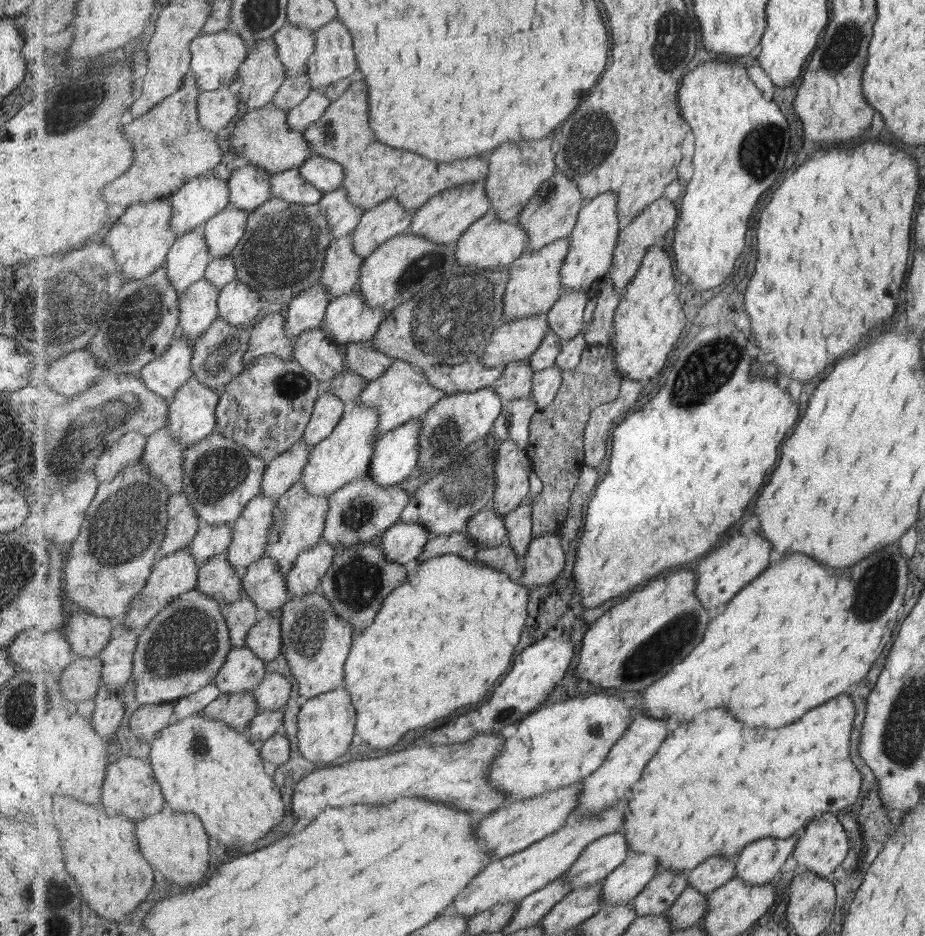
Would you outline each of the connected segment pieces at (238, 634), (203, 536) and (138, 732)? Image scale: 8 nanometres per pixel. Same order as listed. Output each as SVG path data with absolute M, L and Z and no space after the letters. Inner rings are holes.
M249 596L229 603L222 609L223 616L227 619L231 640L235 648L245 647L250 630L259 620L263 613Z
M202 524L199 532L190 544L191 552L203 566L211 557L225 553L233 542L233 524Z
M178 700L172 703L139 706L129 721L131 732L139 741L153 744L156 734L174 721L177 703Z

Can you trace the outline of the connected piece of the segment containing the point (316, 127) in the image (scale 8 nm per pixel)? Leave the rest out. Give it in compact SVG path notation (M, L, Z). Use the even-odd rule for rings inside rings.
M365 78L354 81L333 101L327 112L308 126L305 136L312 146L313 155L326 156L345 168L343 187L348 190L351 202L364 212L393 197L399 198L408 211L417 211L441 191L483 181L490 173L489 160L485 156L481 156L481 160L465 158L455 164L437 164L429 158L423 158L423 154L391 148L380 141L370 125L370 86Z

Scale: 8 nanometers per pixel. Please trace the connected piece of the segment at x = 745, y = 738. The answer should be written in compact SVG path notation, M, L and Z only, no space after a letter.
M839 696L835 698L835 702L827 702L827 706L819 706L815 710L811 710L811 714L805 714L801 722L787 726L787 728L779 728L779 730L757 730L757 728L749 728L743 722L737 722L735 718L731 718L729 710L709 710L707 714L703 714L703 718L695 718L695 722L687 722L676 725L679 728L667 737L658 750L657 754L649 761L646 769L643 771L641 780L627 794L628 811L624 818L623 832L625 839L629 842L630 851L635 853L651 853L657 857L659 862L659 873L669 871L670 873L691 872L701 862L707 861L711 857L731 857L739 856L742 851L751 845L751 842L759 841L763 838L791 838L796 833L802 833L803 829L815 818L825 813L837 813L851 804L857 802L859 794L863 788L863 777L861 771L851 758L851 732L853 732L853 722L855 722L855 704L851 700L851 696Z

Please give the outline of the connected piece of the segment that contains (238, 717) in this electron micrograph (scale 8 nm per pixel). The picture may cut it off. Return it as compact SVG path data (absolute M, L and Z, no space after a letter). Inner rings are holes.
M253 690L240 693L222 693L222 695L212 702L203 714L212 719L223 719L235 730L243 731L250 726L260 710L258 698Z

